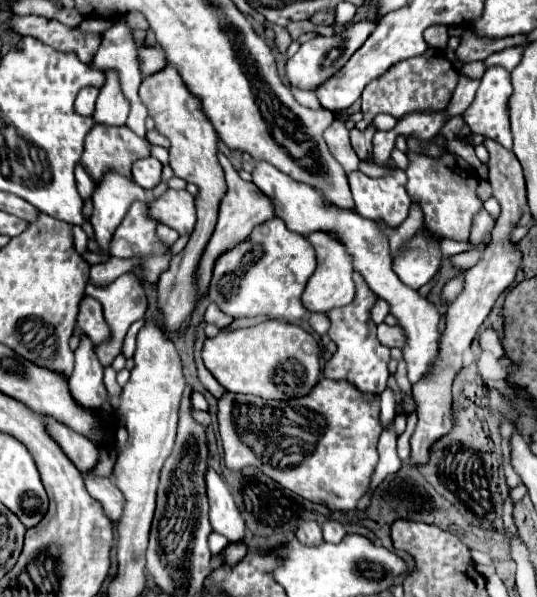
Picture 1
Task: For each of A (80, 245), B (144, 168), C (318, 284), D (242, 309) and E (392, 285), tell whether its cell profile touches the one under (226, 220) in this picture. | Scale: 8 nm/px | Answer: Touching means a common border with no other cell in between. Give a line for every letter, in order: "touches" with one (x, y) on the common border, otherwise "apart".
A: apart
B: apart
C: apart
D: touches (230, 248)
E: touches (266, 196)

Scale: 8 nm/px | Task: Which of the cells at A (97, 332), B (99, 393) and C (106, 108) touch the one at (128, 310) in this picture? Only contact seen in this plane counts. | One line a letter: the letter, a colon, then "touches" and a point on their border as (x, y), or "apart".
A: touches (103, 318)
B: touches (98, 358)
C: apart

